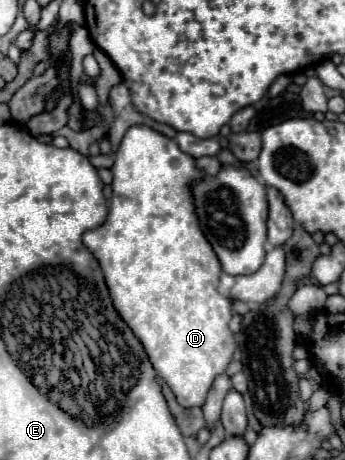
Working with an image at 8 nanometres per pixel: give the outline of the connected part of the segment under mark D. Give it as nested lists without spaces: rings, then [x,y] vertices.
[[[134,125],[126,131],[112,165],[114,197],[110,201],[108,219],[102,227],[86,231],[82,241],[102,265],[106,285],[120,317],[134,329],[142,341],[156,373],[168,383],[182,407],[204,405],[206,393],[218,373],[224,373],[236,349],[234,335],[228,327],[232,317],[232,301],[218,293],[220,261],[206,241],[192,195],[192,183],[204,177],[196,167],[196,159],[182,153],[174,139],[146,127]]]

